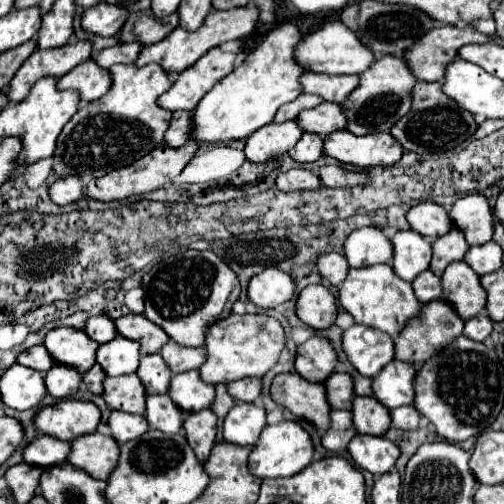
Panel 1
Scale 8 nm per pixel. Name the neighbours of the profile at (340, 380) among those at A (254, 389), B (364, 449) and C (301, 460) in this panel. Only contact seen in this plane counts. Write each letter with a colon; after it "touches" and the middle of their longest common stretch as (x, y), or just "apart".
A: apart
B: apart
C: apart

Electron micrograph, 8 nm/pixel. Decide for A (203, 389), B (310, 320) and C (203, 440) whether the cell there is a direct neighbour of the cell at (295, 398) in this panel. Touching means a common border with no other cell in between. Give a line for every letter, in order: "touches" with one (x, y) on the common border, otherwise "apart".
A: apart
B: apart
C: apart

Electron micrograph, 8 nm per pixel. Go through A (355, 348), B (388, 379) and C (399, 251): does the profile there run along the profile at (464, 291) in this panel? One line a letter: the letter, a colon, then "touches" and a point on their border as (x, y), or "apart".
A: apart
B: apart
C: apart

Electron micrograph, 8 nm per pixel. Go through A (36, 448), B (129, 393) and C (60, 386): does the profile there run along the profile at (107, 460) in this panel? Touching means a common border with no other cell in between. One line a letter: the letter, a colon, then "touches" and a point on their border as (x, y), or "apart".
A: touches (69, 452)
B: apart
C: apart

